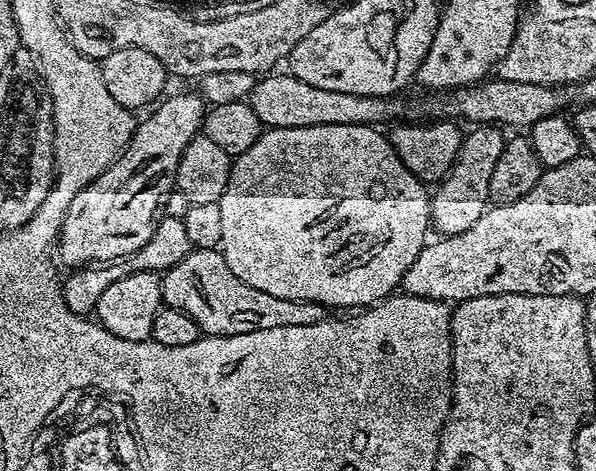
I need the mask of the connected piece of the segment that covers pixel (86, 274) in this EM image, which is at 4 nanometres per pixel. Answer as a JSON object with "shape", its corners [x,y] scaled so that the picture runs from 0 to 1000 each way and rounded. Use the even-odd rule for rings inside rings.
{"shape":[[[267,461],[262,493],[255,493],[255,510],[248,510],[248,518],[242,518],[242,527],[235,527],[227,539],[216,539],[213,548],[183,561],[158,561],[149,569],[131,569],[122,577],[109,584],[104,599],[104,626],[114,645],[114,654],[121,654],[121,662],[139,671],[151,671],[164,656],[164,639],[168,628],[185,605],[195,603],[195,594],[201,594],[208,586],[221,586],[221,577],[242,577],[243,573],[257,573],[260,577],[277,577],[290,569],[295,561],[302,561],[302,552],[309,552],[309,544],[319,539],[322,524],[315,510],[315,484],[309,484],[309,476],[302,463]]]}

